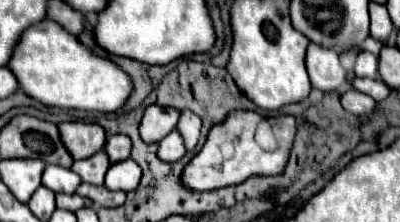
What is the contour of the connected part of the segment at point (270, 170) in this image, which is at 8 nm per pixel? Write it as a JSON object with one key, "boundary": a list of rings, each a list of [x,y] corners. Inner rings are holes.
{"boundary":[[[232,110],[224,122],[212,126],[204,148],[184,166],[184,184],[188,184],[188,188],[196,188],[196,192],[200,192],[200,190],[216,190],[216,188],[240,184],[250,176],[272,176],[272,174],[282,172],[286,166],[286,160],[288,160],[288,152],[290,152],[294,134],[296,134],[296,120],[294,120],[294,116],[286,116],[286,114],[270,118],[272,132],[278,140],[278,148],[272,152],[262,150],[254,140],[256,126],[260,124],[260,120],[262,120],[262,116],[256,112]]]}

